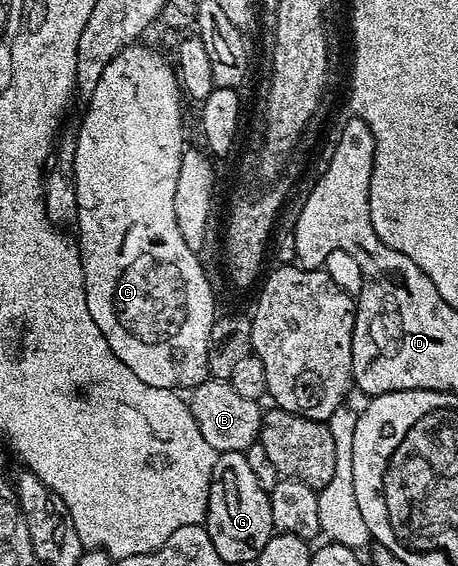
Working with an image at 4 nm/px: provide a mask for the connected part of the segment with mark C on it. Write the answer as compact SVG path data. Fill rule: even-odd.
M134 43L123 49L104 67L104 75L100 75L100 83L96 83L96 91L88 99L90 105L82 117L82 126L78 129L76 140L76 155L74 156L74 174L76 175L76 199L78 200L78 220L76 230L76 244L82 255L84 267L84 283L86 284L86 298L88 299L88 315L100 327L104 339L108 339L108 347L116 351L116 359L140 379L140 383L148 383L148 387L173 389L175 391L189 391L200 382L207 380L208 347L210 346L210 332L216 316L214 310L214 293L210 290L210 281L198 262L199 254L180 236L180 227L176 223L176 178L180 175L180 159L184 152L182 146L182 101L180 86L175 70L166 66L166 61L158 53L145 49L142 43Z

